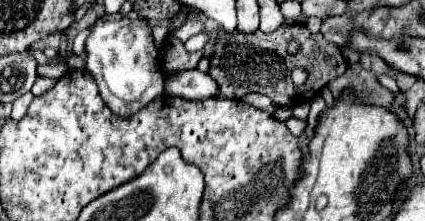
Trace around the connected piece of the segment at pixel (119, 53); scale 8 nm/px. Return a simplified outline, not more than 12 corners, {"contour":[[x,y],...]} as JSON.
{"contour":[[97,22],[85,68],[129,118],[163,94],[149,22]]}

